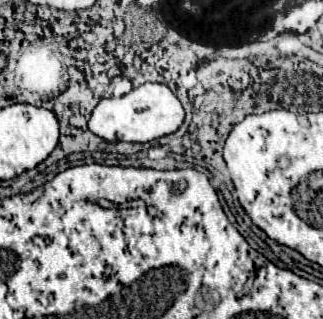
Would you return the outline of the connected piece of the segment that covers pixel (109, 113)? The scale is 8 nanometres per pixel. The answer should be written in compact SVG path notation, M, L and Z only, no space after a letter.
M145 83L119 99L101 99L91 113L89 129L91 133L99 135L109 143L115 143L115 141L149 143L163 135L175 133L183 125L183 119L185 119L185 111L177 95L167 85Z

